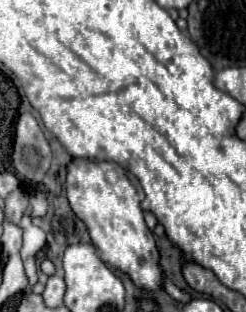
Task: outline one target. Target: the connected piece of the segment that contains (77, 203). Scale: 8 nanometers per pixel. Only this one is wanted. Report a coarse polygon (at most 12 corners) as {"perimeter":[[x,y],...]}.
{"perimeter":[[73,159],[67,199],[109,267],[161,287],[141,193],[111,161]]}

